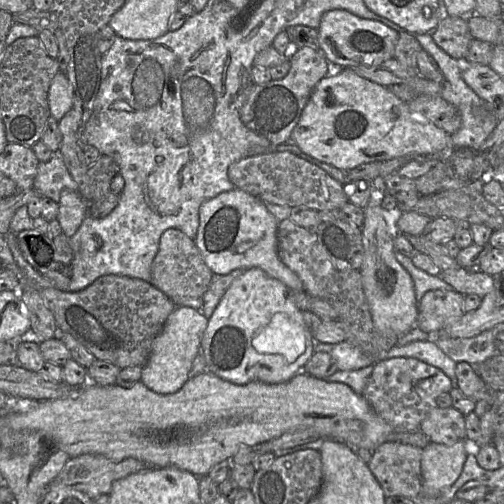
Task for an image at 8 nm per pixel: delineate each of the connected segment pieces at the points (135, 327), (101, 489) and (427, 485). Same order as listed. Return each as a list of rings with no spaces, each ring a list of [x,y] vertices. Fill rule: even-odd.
[[[104,275],[77,292],[61,291],[55,287],[39,290],[45,306],[52,312],[57,327],[82,344],[97,360],[110,362],[120,369],[143,367],[151,354],[153,343],[176,305],[150,282],[118,275]]]
[[[83,454],[80,456],[70,458],[65,463],[60,473],[48,485],[47,490],[60,490],[61,488],[72,488],[85,493],[89,498],[94,500],[100,495],[104,494],[109,495],[115,481],[122,479],[130,474],[142,471],[146,468],[156,468],[156,467],[148,467],[142,461],[132,457],[125,458],[121,461],[114,461],[101,454]]]
[[[465,439],[453,445],[430,442],[422,451],[422,495],[437,498],[458,479],[467,458]]]

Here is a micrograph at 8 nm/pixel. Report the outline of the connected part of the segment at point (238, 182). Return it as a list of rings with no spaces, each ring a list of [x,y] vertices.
[[[268,150],[243,158],[228,168],[228,178],[235,187],[264,203],[289,207],[304,206],[316,211],[341,209],[349,200],[342,183],[317,165],[290,151]]]

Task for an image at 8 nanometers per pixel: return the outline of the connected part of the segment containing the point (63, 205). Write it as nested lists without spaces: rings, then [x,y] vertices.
[[[69,189],[61,191],[56,220],[68,238],[74,235],[88,214],[88,204],[89,202],[82,197],[79,191]]]

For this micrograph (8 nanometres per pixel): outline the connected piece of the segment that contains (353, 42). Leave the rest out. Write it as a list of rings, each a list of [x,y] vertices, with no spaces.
[[[347,10],[327,11],[321,18],[318,31],[319,50],[333,68],[376,66],[394,57],[399,33],[385,24],[358,17]]]

